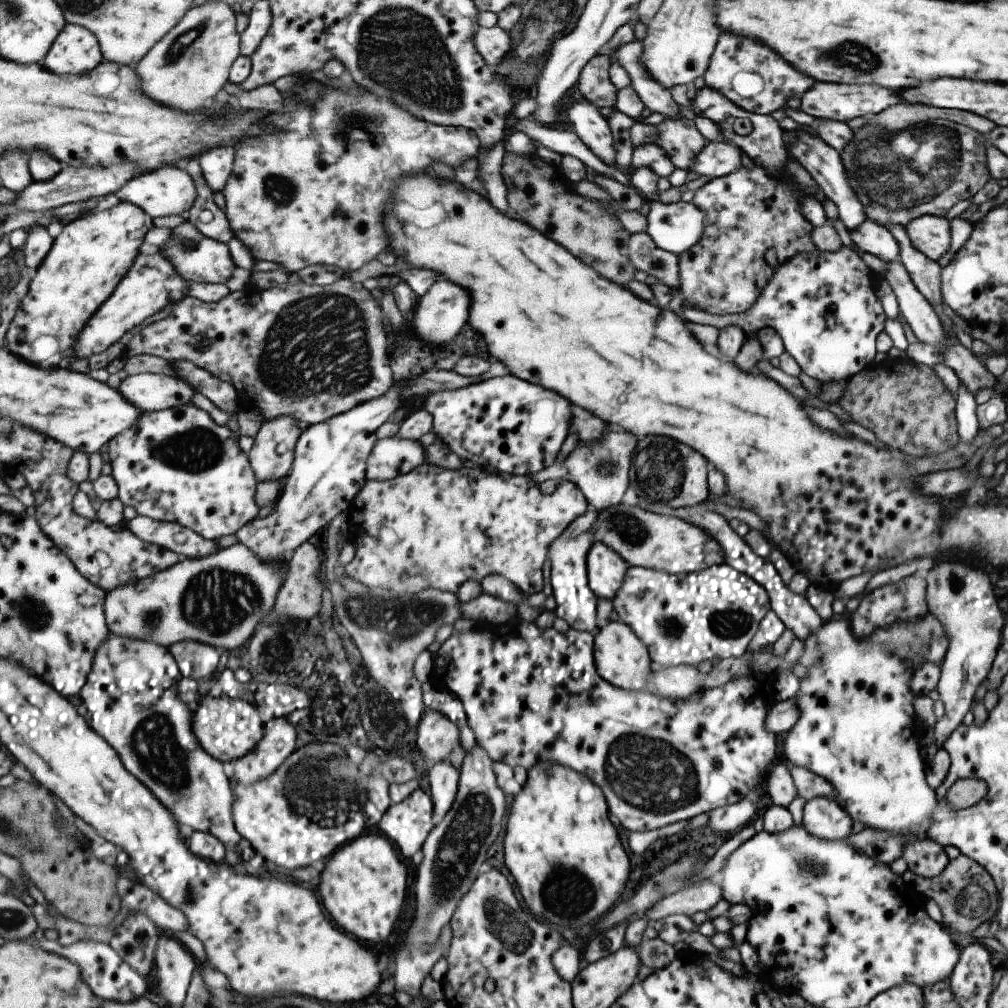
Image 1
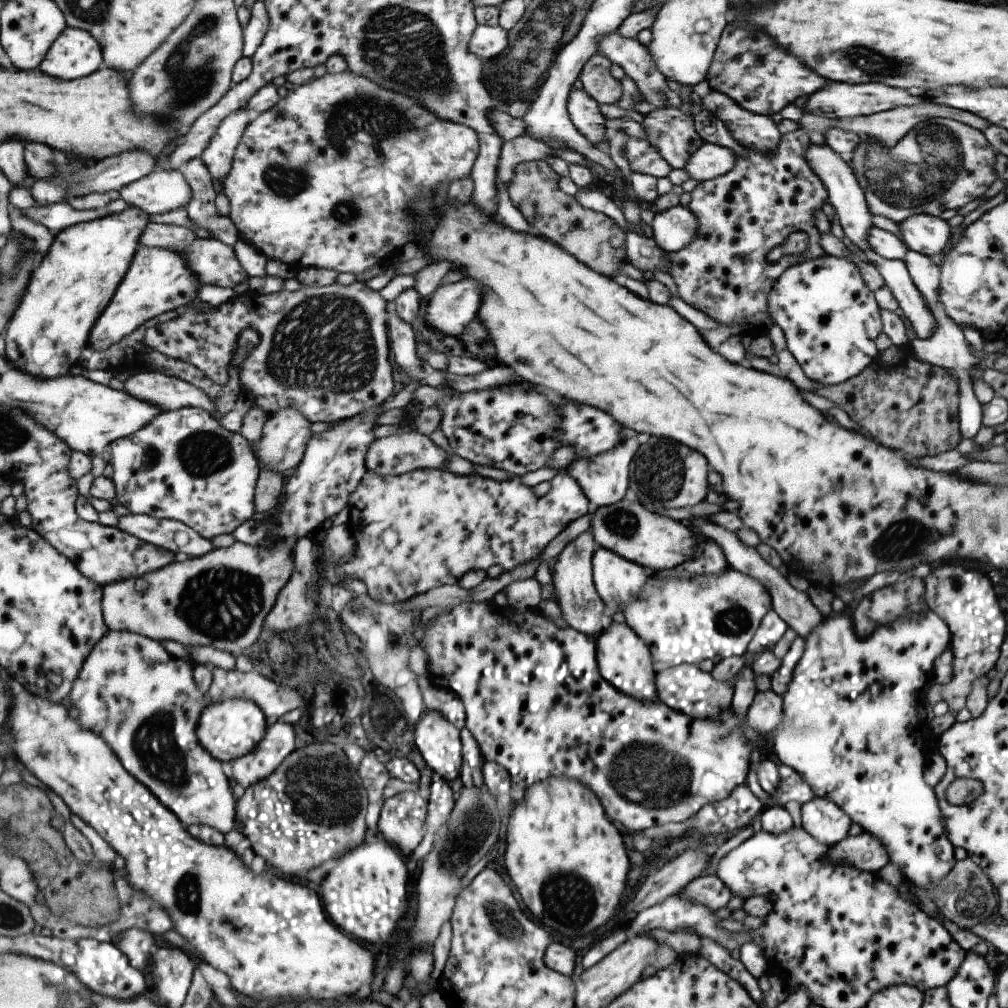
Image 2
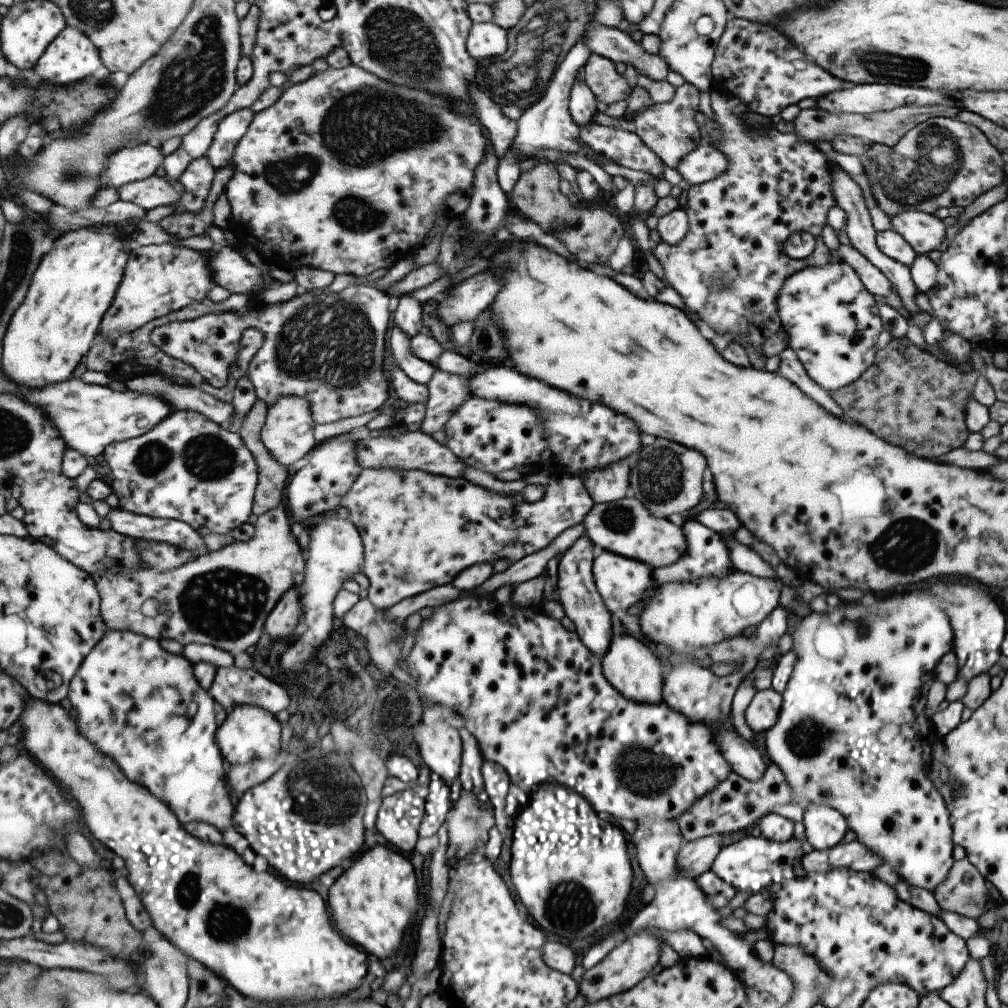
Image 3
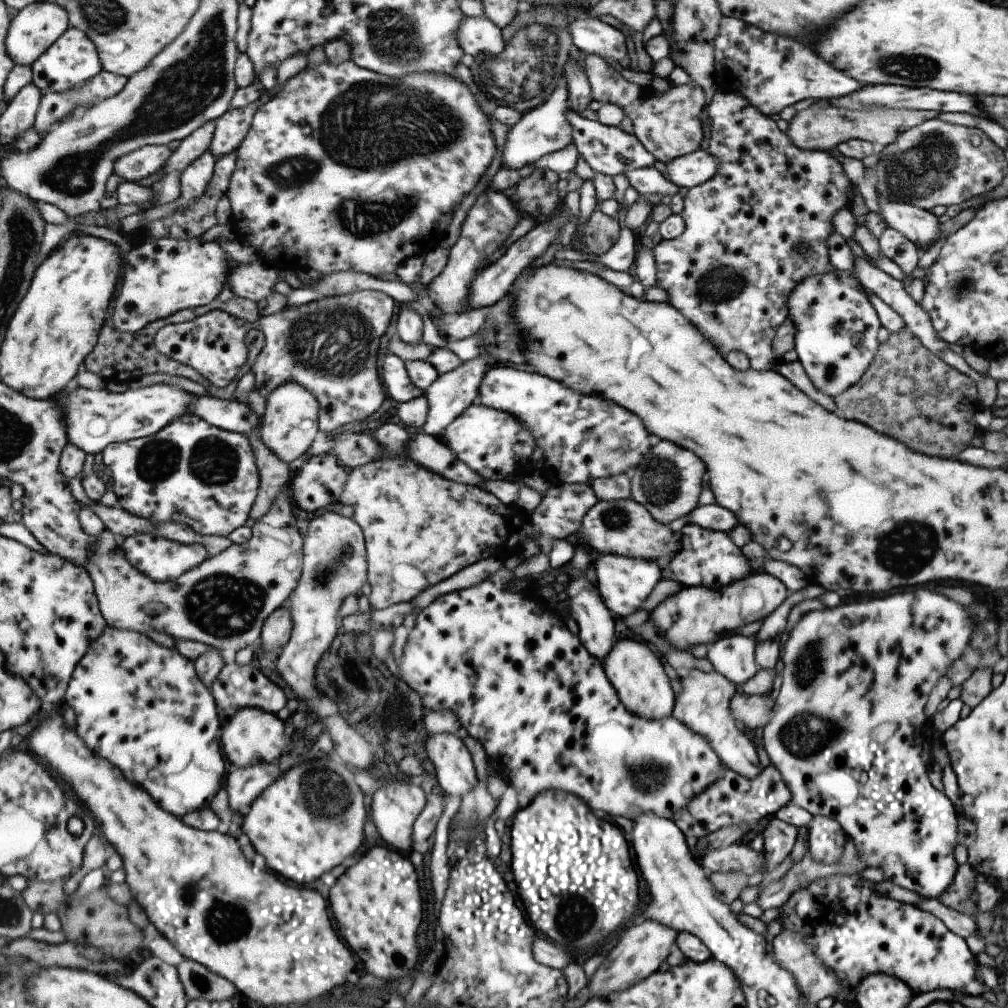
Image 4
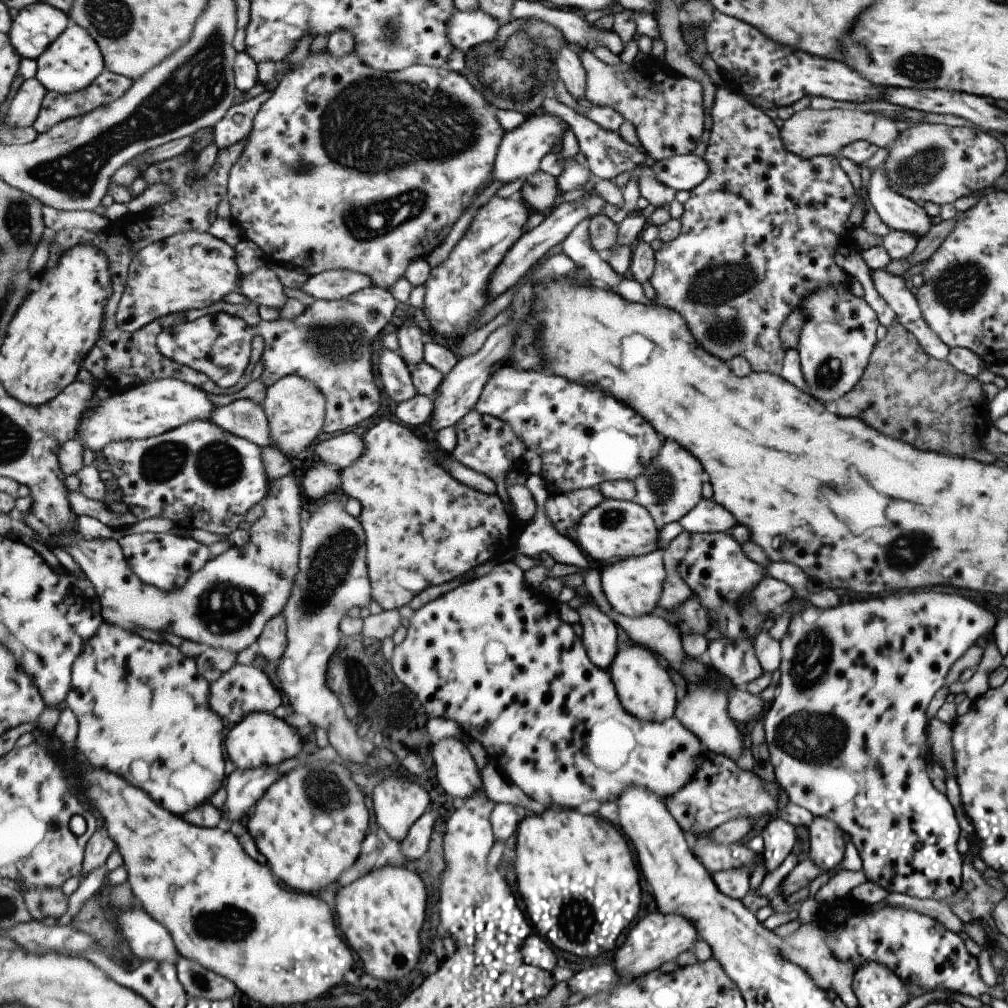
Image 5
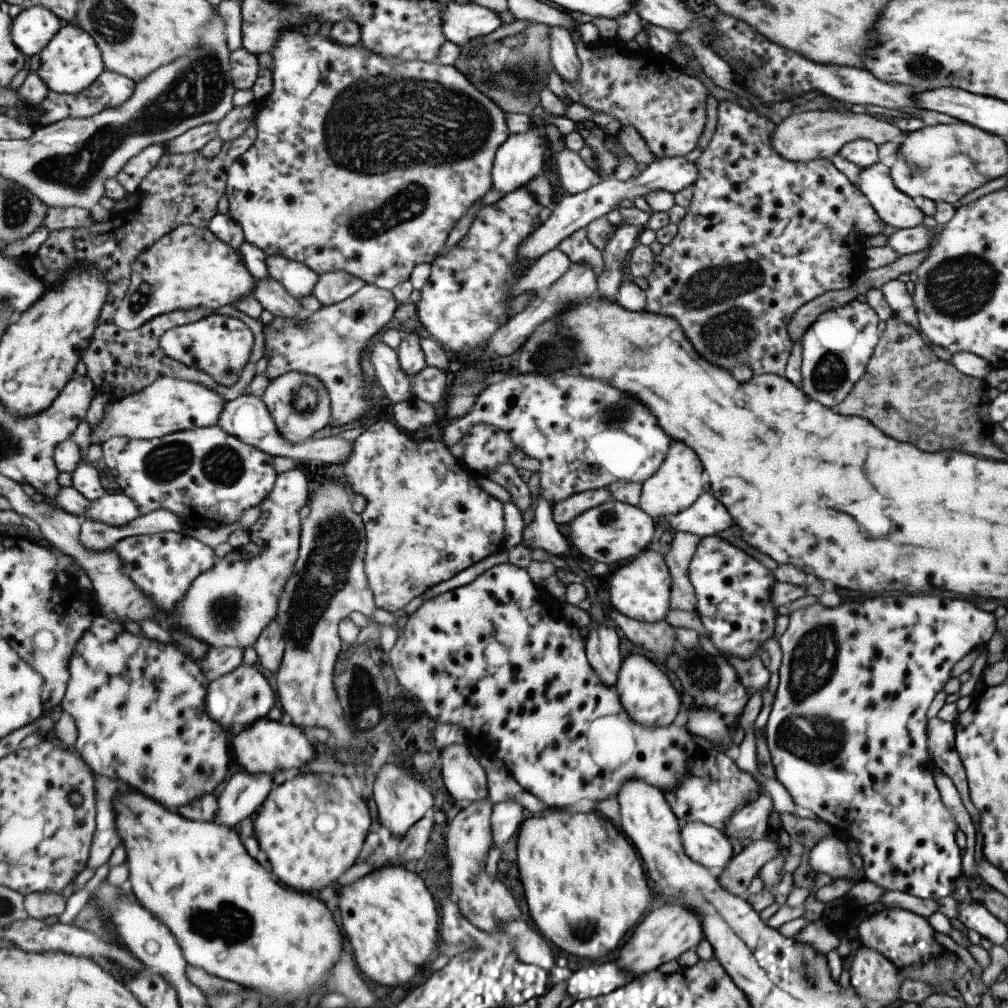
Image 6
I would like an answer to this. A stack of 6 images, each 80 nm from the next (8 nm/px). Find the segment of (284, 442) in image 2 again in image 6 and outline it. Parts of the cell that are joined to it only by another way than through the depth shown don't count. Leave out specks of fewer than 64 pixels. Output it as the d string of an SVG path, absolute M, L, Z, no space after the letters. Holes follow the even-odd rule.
M293 370L275 378L263 394L262 400L271 412L270 416L275 420L283 439L289 440L293 444L309 440L313 434L323 430L325 426L329 426L333 420L327 386L317 376L305 374L305 372Z

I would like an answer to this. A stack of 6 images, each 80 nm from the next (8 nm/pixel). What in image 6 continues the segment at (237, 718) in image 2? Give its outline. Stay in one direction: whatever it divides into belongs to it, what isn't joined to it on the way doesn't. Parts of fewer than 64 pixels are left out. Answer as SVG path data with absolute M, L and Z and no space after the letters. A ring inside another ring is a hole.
M267 717L257 720L257 722L243 728L240 733L237 733L233 737L232 747L237 762L245 771L253 774L269 774L272 777L280 770L291 770L291 768L299 770L299 773L301 768L302 772L305 773L303 767L315 759L313 744L309 738L306 738L303 728L297 727L293 723L281 724L281 722Z

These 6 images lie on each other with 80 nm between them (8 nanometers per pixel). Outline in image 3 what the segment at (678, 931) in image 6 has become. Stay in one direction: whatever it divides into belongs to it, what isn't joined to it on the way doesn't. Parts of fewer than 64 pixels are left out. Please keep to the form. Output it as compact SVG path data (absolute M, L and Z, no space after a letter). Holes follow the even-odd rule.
M646 929L636 932L631 938L623 940L621 944L617 943L602 960L582 974L580 994L584 996L587 1003L594 1003L601 998L609 998L625 992L651 974L651 970L658 962L661 941L649 931Z

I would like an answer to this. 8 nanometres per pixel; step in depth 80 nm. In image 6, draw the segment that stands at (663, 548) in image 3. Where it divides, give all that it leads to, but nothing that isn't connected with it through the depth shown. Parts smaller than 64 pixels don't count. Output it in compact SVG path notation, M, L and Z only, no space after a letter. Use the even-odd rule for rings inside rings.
M614 499L589 508L577 516L569 525L568 540L578 555L585 556L595 563L618 566L629 559L636 559L653 536L653 519L638 506Z

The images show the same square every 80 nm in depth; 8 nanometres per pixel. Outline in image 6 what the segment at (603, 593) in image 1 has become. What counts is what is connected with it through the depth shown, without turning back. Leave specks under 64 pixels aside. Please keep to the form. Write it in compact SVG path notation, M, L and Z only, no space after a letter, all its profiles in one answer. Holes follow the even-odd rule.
M653 547L637 559L629 559L619 564L607 578L609 602L611 607L622 616L639 622L657 622L665 620L669 610L669 590L671 578L664 564L664 558Z

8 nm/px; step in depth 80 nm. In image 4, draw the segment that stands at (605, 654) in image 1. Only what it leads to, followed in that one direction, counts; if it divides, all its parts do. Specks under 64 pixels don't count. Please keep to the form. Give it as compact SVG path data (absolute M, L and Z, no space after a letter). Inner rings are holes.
M633 635L617 639L610 652L602 658L601 663L610 683L617 690L618 699L632 713L647 719L672 714L674 695L669 679L659 659L653 655L645 642Z

